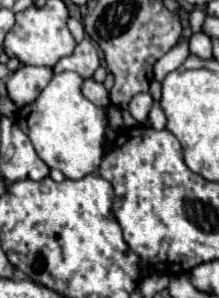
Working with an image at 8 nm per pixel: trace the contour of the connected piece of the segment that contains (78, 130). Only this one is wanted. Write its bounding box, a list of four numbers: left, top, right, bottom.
[16,71,108,179]

